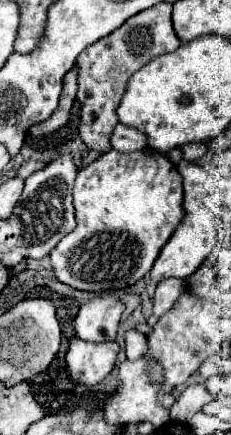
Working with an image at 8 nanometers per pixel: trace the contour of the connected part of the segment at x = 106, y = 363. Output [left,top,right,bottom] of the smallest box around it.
[66,337,120,385]

